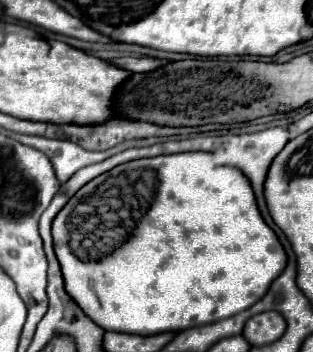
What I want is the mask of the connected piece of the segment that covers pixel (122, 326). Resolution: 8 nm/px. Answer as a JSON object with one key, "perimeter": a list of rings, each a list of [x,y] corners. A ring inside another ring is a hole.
{"perimeter":[[[204,151],[136,159],[136,161],[122,163],[122,165],[98,175],[96,179],[88,181],[56,215],[56,219],[52,221],[52,237],[54,237],[54,251],[56,251],[56,257],[62,267],[68,295],[102,329],[120,331],[120,333],[134,333],[134,335],[184,331],[188,327],[206,325],[206,323],[221,320],[225,312],[226,317],[232,317],[240,311],[246,311],[250,305],[260,301],[260,297],[264,297],[270,283],[280,275],[280,269],[284,269],[284,265],[288,261],[284,247],[280,245],[276,233],[264,223],[264,219],[258,211],[258,205],[256,205],[254,191],[250,187],[250,181],[244,177],[244,173],[240,173],[238,167],[216,163],[214,153],[204,153]]]}

